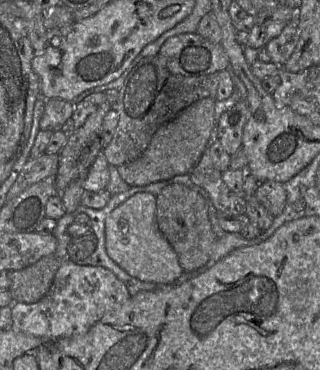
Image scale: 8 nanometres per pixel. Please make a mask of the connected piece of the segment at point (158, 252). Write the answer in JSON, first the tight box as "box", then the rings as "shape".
{"box":[105,191,182,285],"shape":[[[141,191],[113,209],[105,219],[105,248],[108,257],[131,277],[168,285],[182,274],[177,254],[160,232],[156,222],[156,196]]]}

